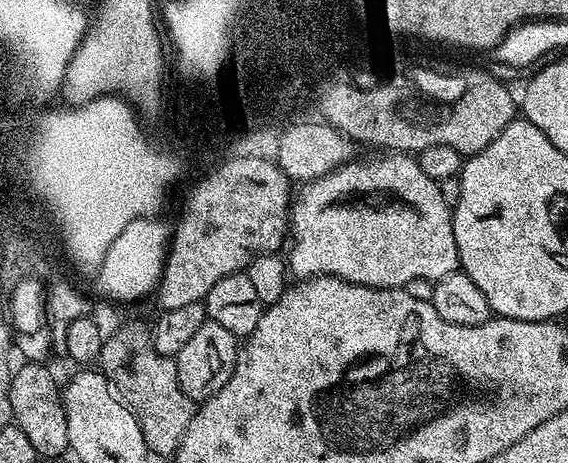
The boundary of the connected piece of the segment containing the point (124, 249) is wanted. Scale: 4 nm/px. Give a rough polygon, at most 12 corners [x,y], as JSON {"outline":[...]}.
{"outline":[[129,222],[108,247],[100,292],[133,302],[160,284],[172,225]]}

